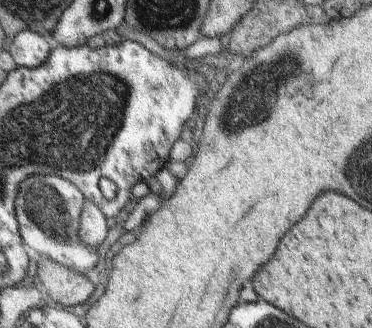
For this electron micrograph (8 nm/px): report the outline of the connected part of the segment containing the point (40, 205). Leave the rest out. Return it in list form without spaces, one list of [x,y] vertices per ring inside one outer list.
[[[64,176],[29,177],[21,186],[20,198],[17,199],[21,232],[27,247],[38,257],[48,257],[91,277],[99,256],[97,250],[85,244],[85,238],[81,236],[81,223],[87,204],[88,199],[81,187]]]

